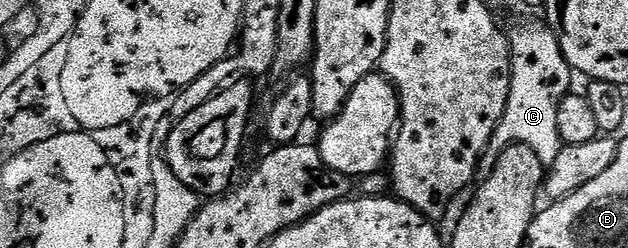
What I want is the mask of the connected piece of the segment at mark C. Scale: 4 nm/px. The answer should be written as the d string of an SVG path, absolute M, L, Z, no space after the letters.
M547 23L520 24L513 32L507 33L508 44L512 47L514 71L512 74L512 94L504 121L497 128L490 147L480 157L478 169L481 177L489 176L494 170L496 159L511 144L525 144L538 154L544 165L550 165L564 148L564 139L558 134L558 106L569 95L574 77L574 69L566 62L562 46Z

